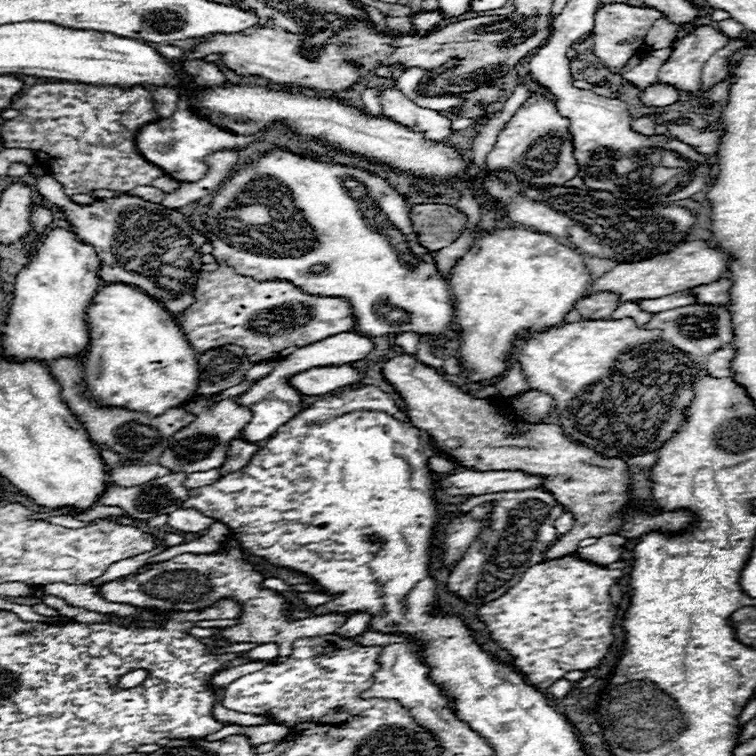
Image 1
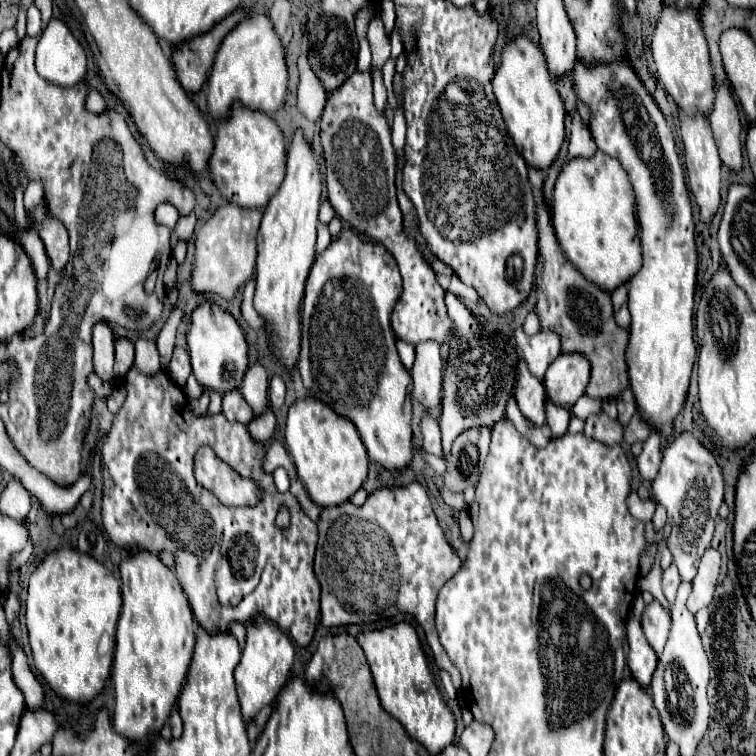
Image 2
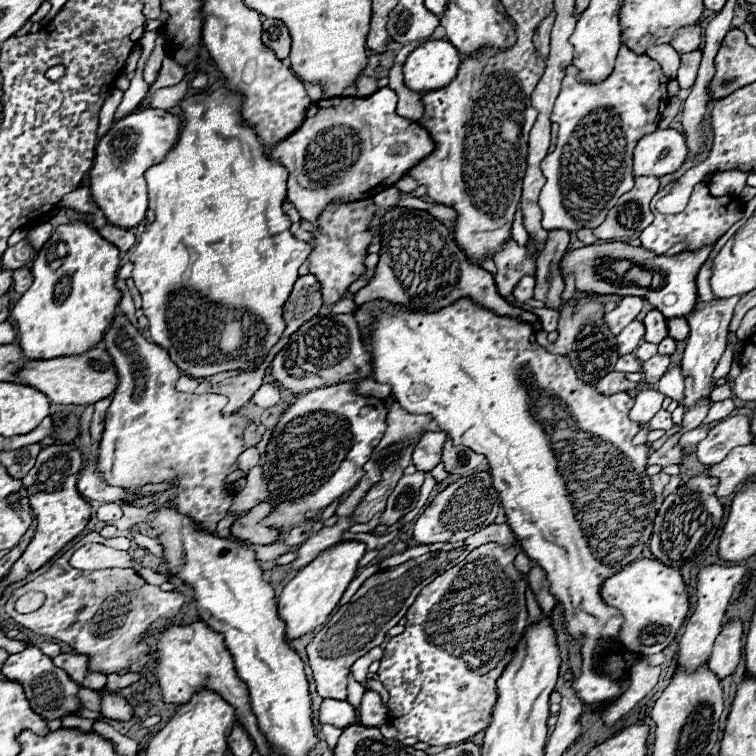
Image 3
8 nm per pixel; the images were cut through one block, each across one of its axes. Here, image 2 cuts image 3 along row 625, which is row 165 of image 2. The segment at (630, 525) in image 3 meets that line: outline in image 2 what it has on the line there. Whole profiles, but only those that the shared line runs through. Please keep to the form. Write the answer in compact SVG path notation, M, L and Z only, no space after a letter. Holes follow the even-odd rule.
M596 152L592 158L574 158L562 168L552 196L552 226L562 252L574 268L606 292L628 282L630 276L642 268L642 250L634 218L634 194L628 174L618 160L610 156L606 158L602 152Z

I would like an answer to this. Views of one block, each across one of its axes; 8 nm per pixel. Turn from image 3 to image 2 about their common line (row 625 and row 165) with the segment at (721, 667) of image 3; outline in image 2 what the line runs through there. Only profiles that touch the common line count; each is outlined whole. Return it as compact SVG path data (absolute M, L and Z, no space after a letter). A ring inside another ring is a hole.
M716 84L716 100L708 114L714 140L720 150L722 162L732 168L742 168L742 144L740 144L740 112L732 98L728 84Z

